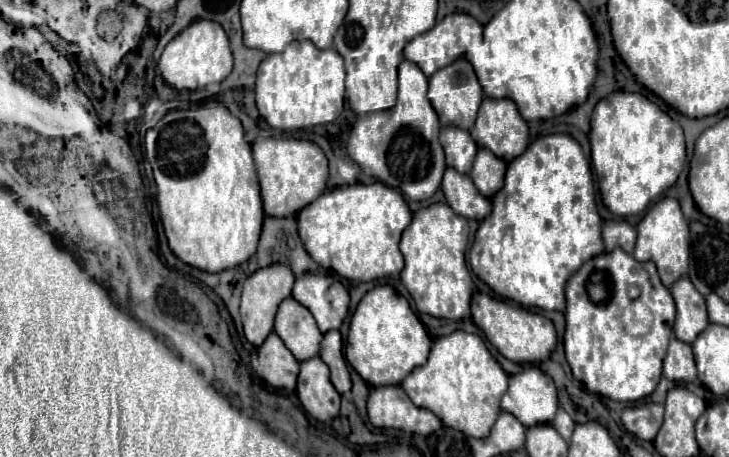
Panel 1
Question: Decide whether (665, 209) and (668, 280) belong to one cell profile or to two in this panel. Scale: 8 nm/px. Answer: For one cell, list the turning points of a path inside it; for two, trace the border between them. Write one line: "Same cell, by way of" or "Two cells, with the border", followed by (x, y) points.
Same cell, by way of (664, 243), (673, 260)

